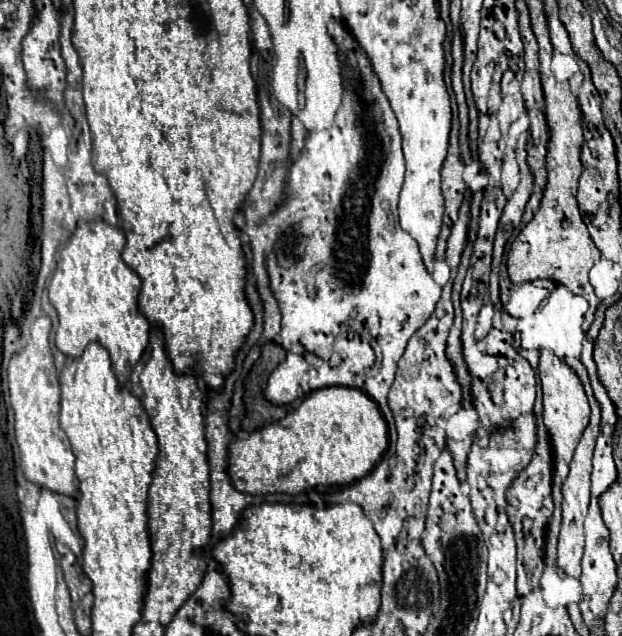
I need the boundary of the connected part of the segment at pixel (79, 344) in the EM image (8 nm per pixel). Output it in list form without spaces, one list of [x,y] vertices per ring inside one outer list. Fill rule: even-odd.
[[[103,220],[81,222],[77,224],[65,248],[61,250],[55,274],[49,282],[49,300],[59,312],[59,328],[55,334],[55,346],[67,358],[79,358],[91,342],[99,342],[103,348],[107,348],[111,356],[113,372],[121,386],[127,384],[131,370],[143,356],[149,344],[149,332],[151,332],[151,324],[139,314],[138,298],[141,292],[141,278],[123,262],[121,258],[123,248],[125,248],[125,236],[119,228],[113,228]]]

